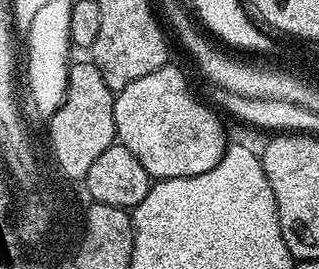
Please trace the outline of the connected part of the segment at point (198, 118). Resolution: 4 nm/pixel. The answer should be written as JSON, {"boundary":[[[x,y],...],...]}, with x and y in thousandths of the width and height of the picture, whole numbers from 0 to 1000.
{"boundary":[[[527,242],[464,271],[455,286],[429,286],[392,331],[361,353],[361,494],[370,528],[473,651],[476,669],[552,665],[555,658],[618,658],[618,643],[655,643],[680,599],[705,572],[718,543],[715,476],[687,446],[690,416],[658,379],[621,368],[599,342],[586,294],[545,242]]]}

